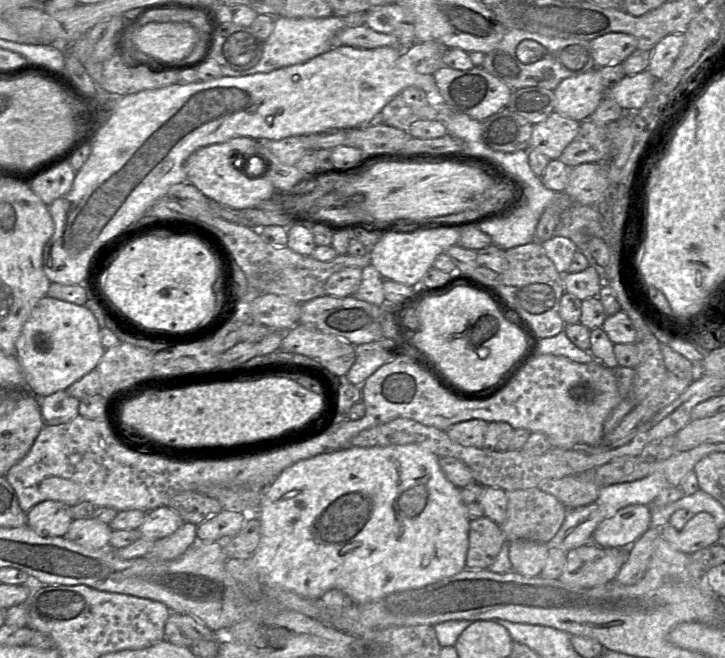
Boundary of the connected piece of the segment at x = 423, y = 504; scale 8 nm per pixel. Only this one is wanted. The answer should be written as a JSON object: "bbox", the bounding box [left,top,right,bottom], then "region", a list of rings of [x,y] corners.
{"bbox":[251,444,470,604],"region":[[[416,444],[385,447],[349,446],[300,460],[285,468],[262,492],[255,512],[261,525],[261,538],[251,560],[262,582],[262,587],[280,587],[309,599],[319,599],[327,591],[339,589],[354,604],[366,604],[393,592],[419,588],[434,583],[455,575],[466,568],[470,521],[467,518],[465,503],[461,499],[459,488],[445,477],[439,465],[439,457],[427,448]]]}

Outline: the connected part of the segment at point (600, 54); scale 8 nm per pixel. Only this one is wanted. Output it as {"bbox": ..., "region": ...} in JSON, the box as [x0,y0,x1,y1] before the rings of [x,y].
{"bbox":[590,32,637,67],"region":[[[610,32],[590,40],[595,67],[622,63],[637,49],[637,39],[627,33]]]}

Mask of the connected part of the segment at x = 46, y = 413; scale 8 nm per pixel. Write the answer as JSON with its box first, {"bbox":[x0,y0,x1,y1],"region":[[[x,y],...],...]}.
{"bbox":[40,391,79,425],"region":[[[57,391],[40,399],[40,409],[45,425],[60,425],[72,421],[79,415],[79,399]]]}

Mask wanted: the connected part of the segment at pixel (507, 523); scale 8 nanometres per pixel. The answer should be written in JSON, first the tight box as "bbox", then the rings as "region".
{"bbox":[500,488,567,543],"region":[[[535,488],[505,491],[507,496],[507,514],[500,524],[507,542],[518,539],[547,543],[560,529],[567,508],[553,495]]]}

